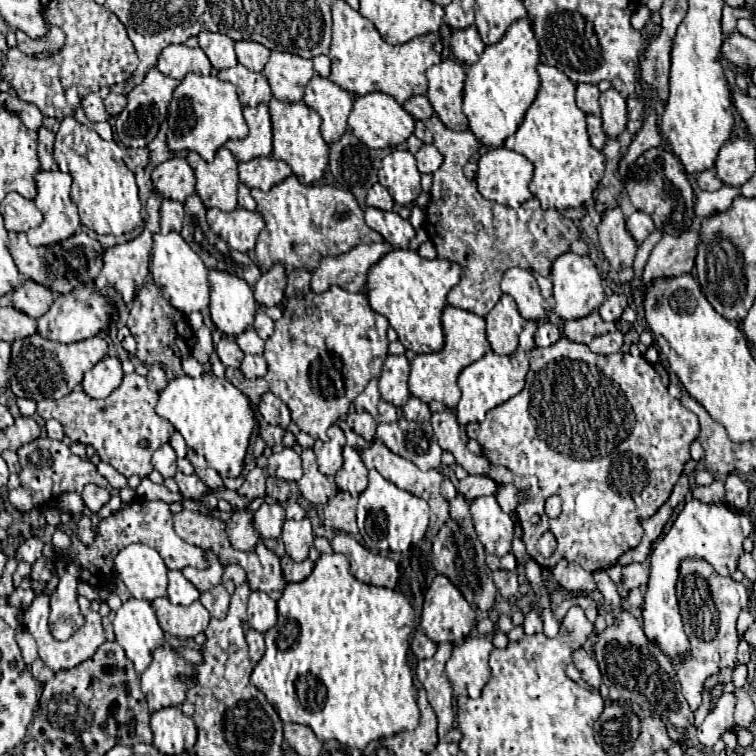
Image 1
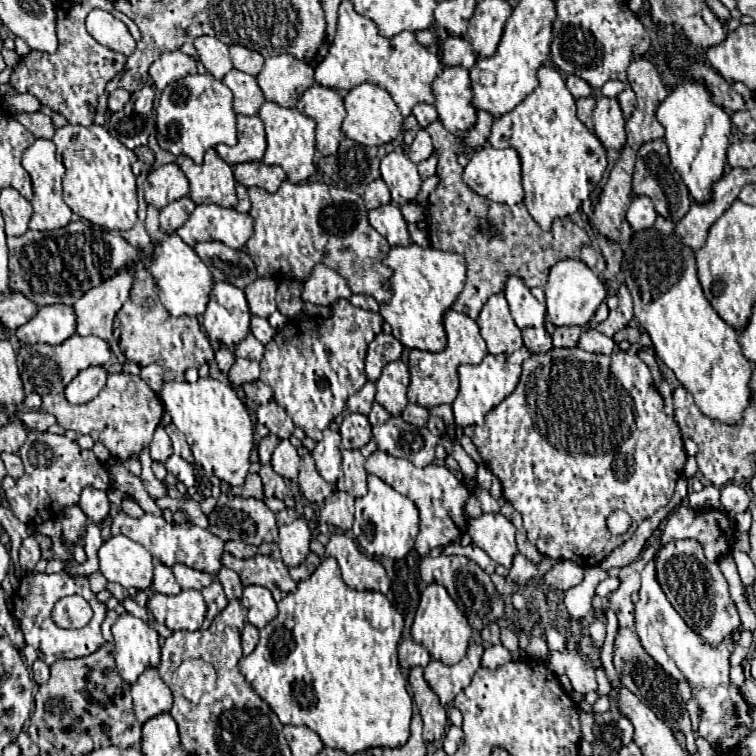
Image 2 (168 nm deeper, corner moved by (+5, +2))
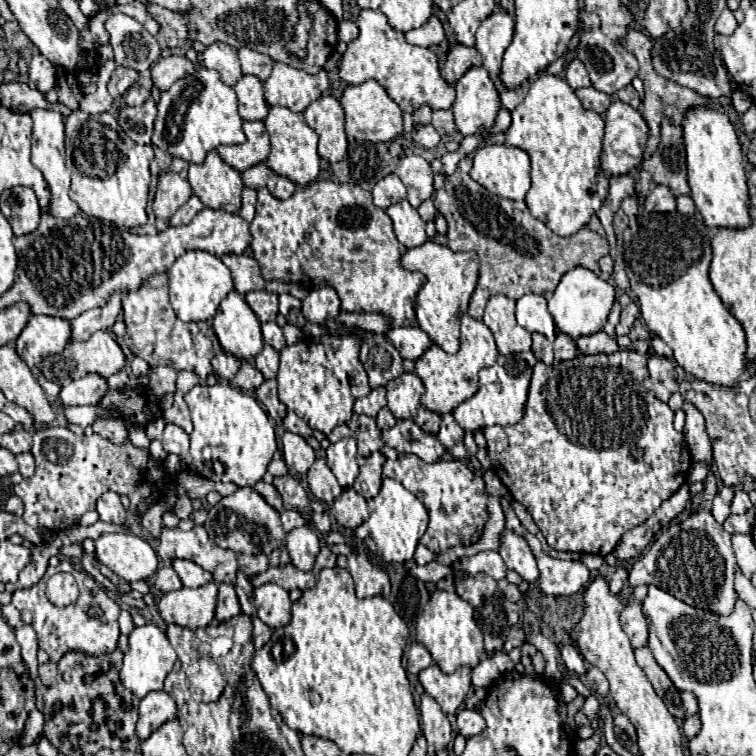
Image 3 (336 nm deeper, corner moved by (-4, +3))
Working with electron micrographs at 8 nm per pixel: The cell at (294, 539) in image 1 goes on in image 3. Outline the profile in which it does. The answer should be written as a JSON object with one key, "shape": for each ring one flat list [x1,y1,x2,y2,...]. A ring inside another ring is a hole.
{"shape":[[302,525,286,535,286,549,300,571,312,571,314,559,320,551,318,533,310,525]]}

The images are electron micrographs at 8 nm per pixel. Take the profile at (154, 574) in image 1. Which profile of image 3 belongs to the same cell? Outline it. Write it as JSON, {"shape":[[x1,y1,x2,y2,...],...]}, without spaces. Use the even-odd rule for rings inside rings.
{"shape":[[104,533,96,541,98,563,126,581,148,579,158,569,158,557,148,541,132,533]]}

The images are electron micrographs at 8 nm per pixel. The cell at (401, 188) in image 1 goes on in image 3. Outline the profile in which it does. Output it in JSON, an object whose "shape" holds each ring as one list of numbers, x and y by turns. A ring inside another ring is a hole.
{"shape":[[406,155,398,161,396,175,406,185,408,201,412,207,420,207,422,201,434,195,434,173,424,157]]}

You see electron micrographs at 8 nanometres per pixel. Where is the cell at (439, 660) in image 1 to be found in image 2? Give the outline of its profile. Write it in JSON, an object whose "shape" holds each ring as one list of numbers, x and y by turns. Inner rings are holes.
{"shape":[[423,666,411,668,409,672,409,686,413,692,413,698,419,706,421,718,423,718,423,738,429,744,439,744,445,738,445,726,447,726,447,712,441,706,437,694,431,690,427,680,423,678]]}

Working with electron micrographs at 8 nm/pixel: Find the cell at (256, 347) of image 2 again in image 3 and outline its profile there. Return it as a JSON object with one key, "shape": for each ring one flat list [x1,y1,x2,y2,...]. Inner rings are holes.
{"shape":[[264,345,264,349,254,359,254,365,266,379,274,379,278,373,278,359,278,351,274,351,270,345]]}

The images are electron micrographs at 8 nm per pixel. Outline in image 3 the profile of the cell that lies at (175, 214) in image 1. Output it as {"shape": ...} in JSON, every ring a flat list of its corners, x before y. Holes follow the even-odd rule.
{"shape":[[192,195,174,215,172,215,172,219,170,219,170,225,172,227,178,227,178,225,186,225,186,223,190,223,192,219,194,219,194,215,198,213,198,211,202,211,204,209,204,205,202,205,202,201,196,197,196,195]]}

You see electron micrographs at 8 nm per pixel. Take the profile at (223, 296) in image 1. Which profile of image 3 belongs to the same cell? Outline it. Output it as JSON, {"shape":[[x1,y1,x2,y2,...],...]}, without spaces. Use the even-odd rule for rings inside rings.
{"shape":[[232,291,218,307,214,315,214,333,226,353,232,353,236,359,254,359,262,347,260,321,248,307,242,295]]}

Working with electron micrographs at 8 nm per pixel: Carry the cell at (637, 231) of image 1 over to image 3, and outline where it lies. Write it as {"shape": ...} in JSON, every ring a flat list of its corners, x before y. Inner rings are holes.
{"shape":[[656,185,656,189,652,189,648,195,646,195,646,201,644,201,644,207,648,213,668,213,668,211,674,211,676,209,676,197,672,195,672,191,664,185]]}

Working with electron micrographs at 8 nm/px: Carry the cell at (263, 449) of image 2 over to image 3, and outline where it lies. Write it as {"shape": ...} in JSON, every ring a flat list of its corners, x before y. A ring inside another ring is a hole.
{"shape":[[274,455,272,463,268,465,268,471,270,471,274,477,282,477,282,475,288,475,288,469,286,469,286,463,284,463,282,455]]}

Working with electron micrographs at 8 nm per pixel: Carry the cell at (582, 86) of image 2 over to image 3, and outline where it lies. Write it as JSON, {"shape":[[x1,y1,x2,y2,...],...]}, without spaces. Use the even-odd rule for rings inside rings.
{"shape":[[572,59,566,67,566,83,572,89,580,89,580,87,590,87,590,79,588,79,588,71,584,67,584,63,580,59]]}

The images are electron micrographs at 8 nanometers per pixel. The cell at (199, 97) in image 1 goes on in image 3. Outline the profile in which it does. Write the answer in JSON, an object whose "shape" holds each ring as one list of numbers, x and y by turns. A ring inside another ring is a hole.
{"shape":[[202,67,192,75,178,79,160,95,152,145,160,147,172,157,180,157,188,163,204,163,210,149,216,149,218,145,238,145,244,141,246,135,238,115,236,93,232,87,220,81,220,73]]}

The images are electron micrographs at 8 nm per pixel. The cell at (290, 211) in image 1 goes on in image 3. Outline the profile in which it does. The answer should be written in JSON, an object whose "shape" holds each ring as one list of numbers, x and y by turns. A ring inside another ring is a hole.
{"shape":[[314,181,306,187,298,187,290,199,282,201,272,197,268,189,260,189,256,217,250,223,250,235,252,257,260,263,262,277,266,281,298,283,308,291,322,283,330,283,342,301,342,311,382,313,390,327,418,327,414,301,420,285,424,285,424,275,406,271,400,265,400,257,406,253,406,247,396,239,392,219,386,211,372,203,370,191,364,191,354,183]]}

